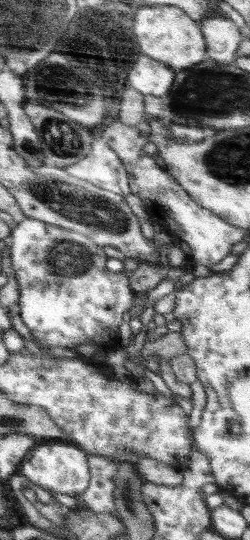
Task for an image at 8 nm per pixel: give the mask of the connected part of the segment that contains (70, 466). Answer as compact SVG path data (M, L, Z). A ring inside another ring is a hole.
M72 442L64 444L42 444L35 446L32 452L25 458L16 474L26 476L28 480L42 486L44 490L54 490L58 494L77 495L87 489L90 480L89 454Z

